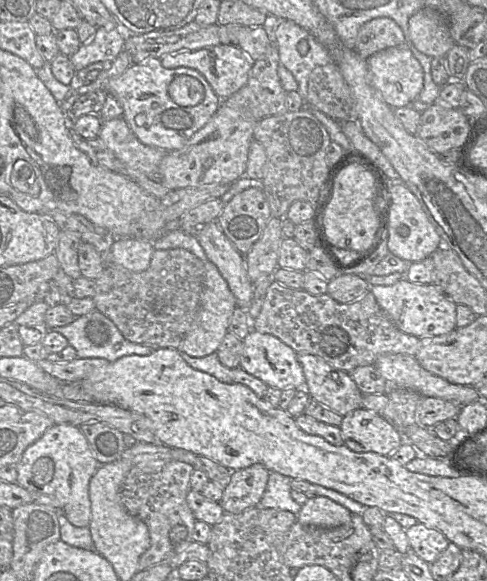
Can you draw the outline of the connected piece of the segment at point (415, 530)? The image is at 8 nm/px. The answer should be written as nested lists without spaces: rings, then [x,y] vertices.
[[[422,523],[405,531],[411,552],[429,564],[435,562],[451,543],[441,532]]]

